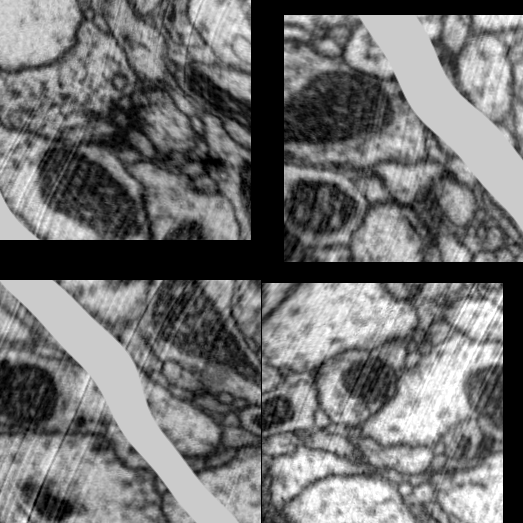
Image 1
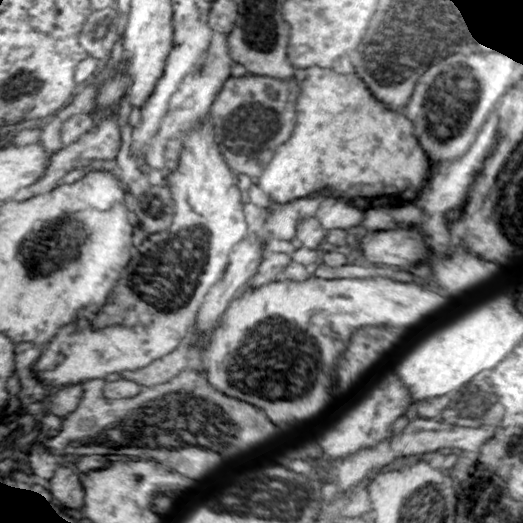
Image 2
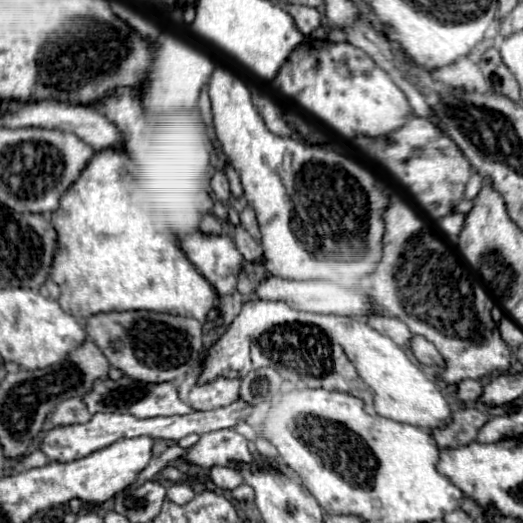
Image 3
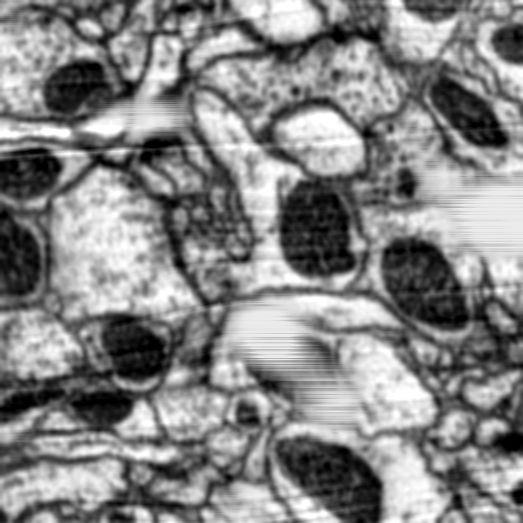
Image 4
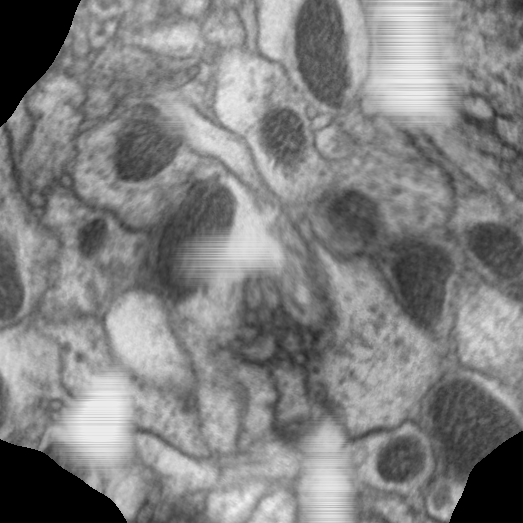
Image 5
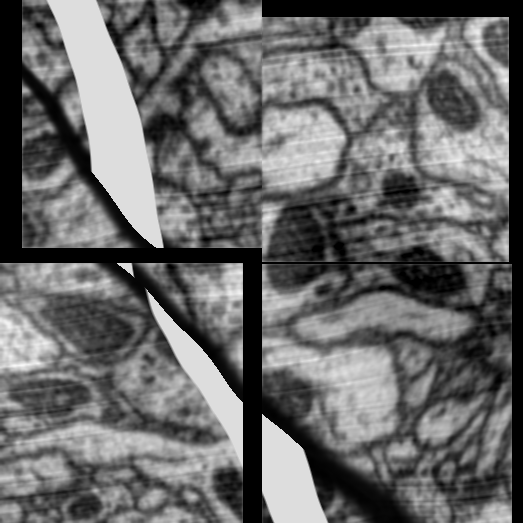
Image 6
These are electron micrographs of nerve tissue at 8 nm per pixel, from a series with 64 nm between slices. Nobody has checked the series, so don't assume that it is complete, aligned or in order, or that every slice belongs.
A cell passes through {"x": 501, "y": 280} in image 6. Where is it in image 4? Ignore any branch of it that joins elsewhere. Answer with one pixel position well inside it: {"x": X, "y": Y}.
{"x": 498, "y": 317}

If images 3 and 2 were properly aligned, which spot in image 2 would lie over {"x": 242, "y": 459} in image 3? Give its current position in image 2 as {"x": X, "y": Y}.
{"x": 84, "y": 148}

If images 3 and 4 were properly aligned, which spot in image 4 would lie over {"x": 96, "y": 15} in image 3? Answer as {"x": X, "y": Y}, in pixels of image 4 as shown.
{"x": 95, "y": 55}

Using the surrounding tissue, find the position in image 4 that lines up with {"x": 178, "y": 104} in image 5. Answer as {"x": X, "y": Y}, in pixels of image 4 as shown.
{"x": 425, "y": 331}

